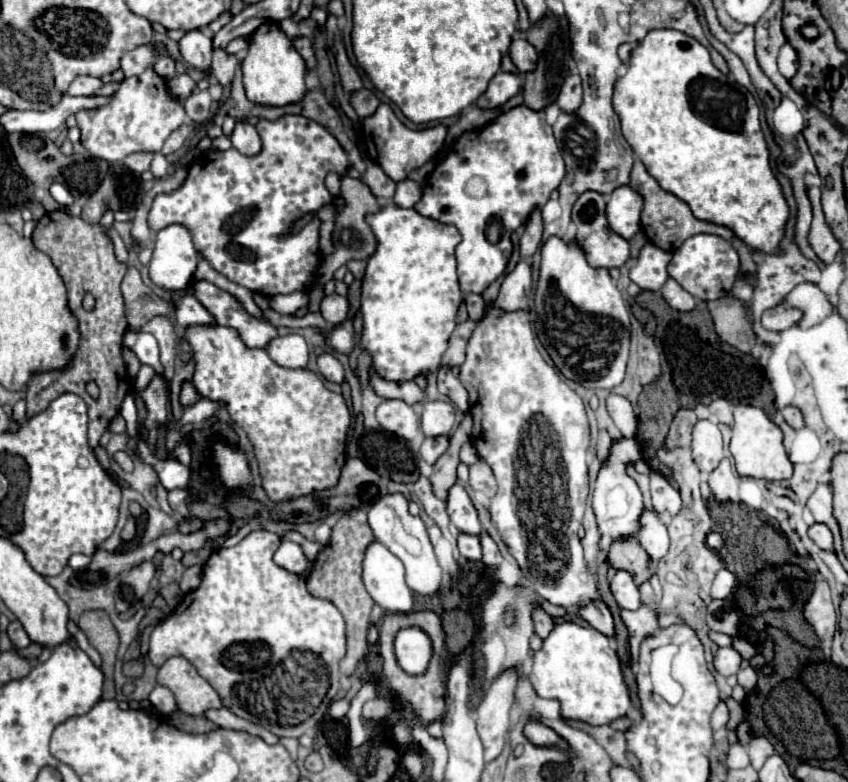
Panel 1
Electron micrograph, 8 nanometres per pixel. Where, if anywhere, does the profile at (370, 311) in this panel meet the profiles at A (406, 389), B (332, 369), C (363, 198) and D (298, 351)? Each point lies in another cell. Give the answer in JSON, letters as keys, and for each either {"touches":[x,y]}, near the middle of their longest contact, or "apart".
{"A":{"touches":[386,379]},"B":"apart","C":{"touches":[373,231]},"D":"apart"}

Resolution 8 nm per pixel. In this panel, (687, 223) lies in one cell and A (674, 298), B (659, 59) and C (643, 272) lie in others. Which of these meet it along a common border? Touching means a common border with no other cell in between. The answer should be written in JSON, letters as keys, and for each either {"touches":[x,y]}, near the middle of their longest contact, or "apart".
{"A":"apart","B":{"touches":[704,219]},"C":{"touches":[660,247]}}

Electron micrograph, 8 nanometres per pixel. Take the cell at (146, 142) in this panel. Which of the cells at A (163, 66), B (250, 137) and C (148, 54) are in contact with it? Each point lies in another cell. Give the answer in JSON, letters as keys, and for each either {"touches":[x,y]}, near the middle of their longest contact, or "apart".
{"A":{"touches":[157,74]},"B":"apart","C":{"touches":[140,73]}}

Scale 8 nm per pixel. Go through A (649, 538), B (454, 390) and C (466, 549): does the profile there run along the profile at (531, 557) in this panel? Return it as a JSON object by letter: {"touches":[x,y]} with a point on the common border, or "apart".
{"A":"apart","B":{"touches":[466,392]},"C":"apart"}

